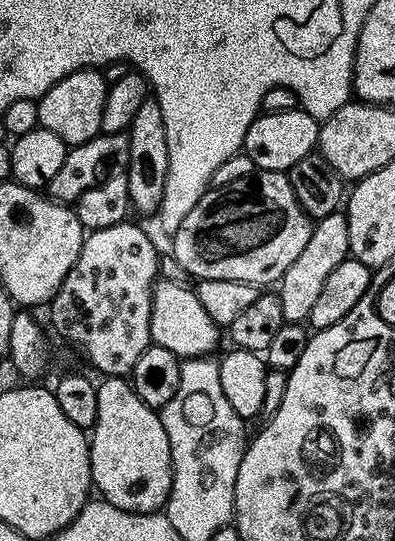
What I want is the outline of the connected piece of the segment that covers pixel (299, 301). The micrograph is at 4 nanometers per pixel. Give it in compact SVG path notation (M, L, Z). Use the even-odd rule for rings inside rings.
M342 210L327 215L312 226L309 241L305 241L305 249L301 249L297 261L293 261L289 269L285 269L282 279L277 284L283 318L288 324L299 325L310 320L313 301L317 301L317 293L321 293L325 277L329 277L329 273L333 273L333 269L337 269L337 265L341 265L341 261L348 258L348 245L347 216Z

